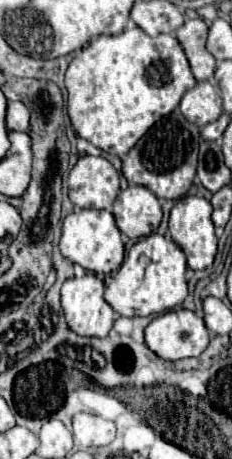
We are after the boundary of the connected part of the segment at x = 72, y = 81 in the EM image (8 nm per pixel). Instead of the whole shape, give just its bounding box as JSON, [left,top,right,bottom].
[65,27,195,157]

